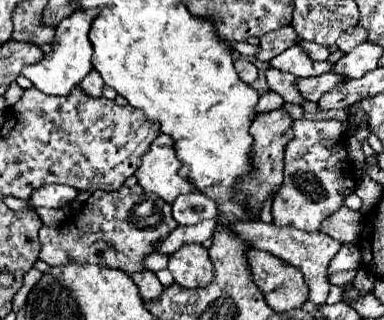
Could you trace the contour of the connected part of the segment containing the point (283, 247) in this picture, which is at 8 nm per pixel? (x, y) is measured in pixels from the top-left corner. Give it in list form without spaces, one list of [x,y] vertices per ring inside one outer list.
[[[234,222],[232,230],[246,242],[250,242],[252,246],[266,250],[270,254],[276,254],[278,258],[282,258],[284,262],[296,266],[302,274],[304,280],[310,288],[310,300],[314,304],[324,304],[330,292],[330,284],[328,284],[328,264],[330,260],[336,256],[336,252],[340,250],[340,242],[330,238],[328,234],[322,232],[304,232],[304,230],[294,230],[294,228],[278,228],[274,224],[264,224],[264,222]]]

